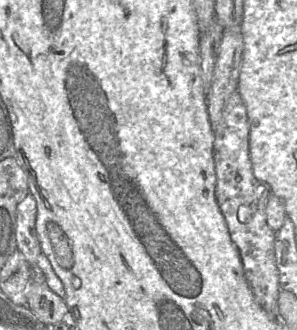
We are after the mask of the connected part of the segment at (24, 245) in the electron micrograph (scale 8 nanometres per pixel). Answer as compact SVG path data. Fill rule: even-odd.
M28 193L18 204L16 211L16 243L17 249L23 254L29 265L37 263L42 252L36 234L36 201Z

